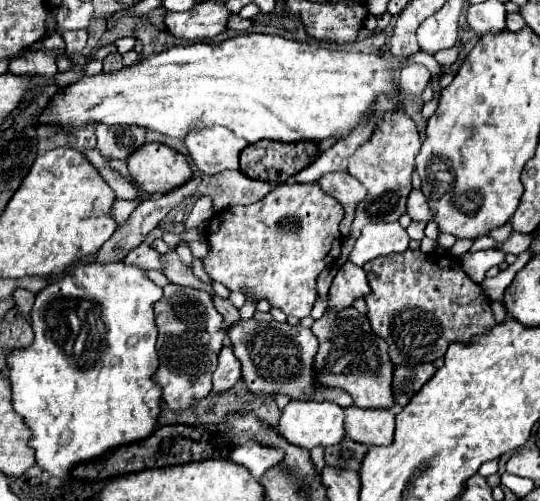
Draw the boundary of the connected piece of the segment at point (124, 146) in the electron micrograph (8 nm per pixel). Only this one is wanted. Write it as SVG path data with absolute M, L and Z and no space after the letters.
M95 125L97 147L107 159L127 159L141 145L145 145L145 129L135 125Z

